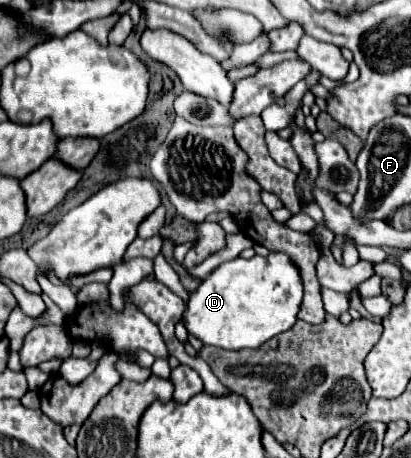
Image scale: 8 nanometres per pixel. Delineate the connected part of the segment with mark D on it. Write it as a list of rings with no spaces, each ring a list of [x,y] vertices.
[[[269,254],[267,258],[253,256],[251,260],[235,258],[219,264],[199,288],[189,294],[183,324],[187,332],[205,346],[223,350],[259,348],[295,324],[301,296],[303,286],[299,272],[285,254]]]

